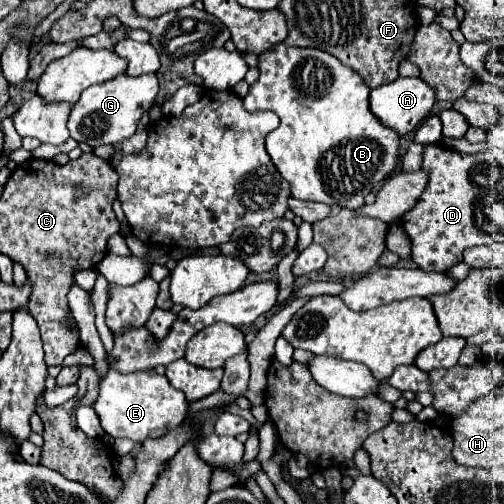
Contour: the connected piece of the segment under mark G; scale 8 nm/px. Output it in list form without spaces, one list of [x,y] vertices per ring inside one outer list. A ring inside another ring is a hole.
[[[121,73],[107,83],[85,89],[79,101],[73,105],[73,111],[67,123],[71,137],[91,147],[99,147],[105,143],[115,145],[115,143],[121,143],[123,139],[129,139],[137,131],[137,123],[143,117],[143,113],[149,111],[149,107],[153,107],[157,93],[159,93],[159,81],[155,73],[137,75],[137,77]]]

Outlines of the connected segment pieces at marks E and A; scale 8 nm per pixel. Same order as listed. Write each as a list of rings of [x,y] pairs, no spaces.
[[[109,369],[107,377],[101,379],[101,393],[93,405],[101,419],[101,427],[111,437],[131,439],[135,443],[143,443],[153,433],[165,433],[173,427],[181,425],[187,417],[189,401],[183,391],[177,391],[165,375],[157,375],[155,371],[137,371],[137,373],[117,373]]]
[[[399,77],[393,83],[381,85],[371,91],[371,111],[389,127],[393,127],[399,135],[413,131],[435,105],[435,91],[421,77]]]

